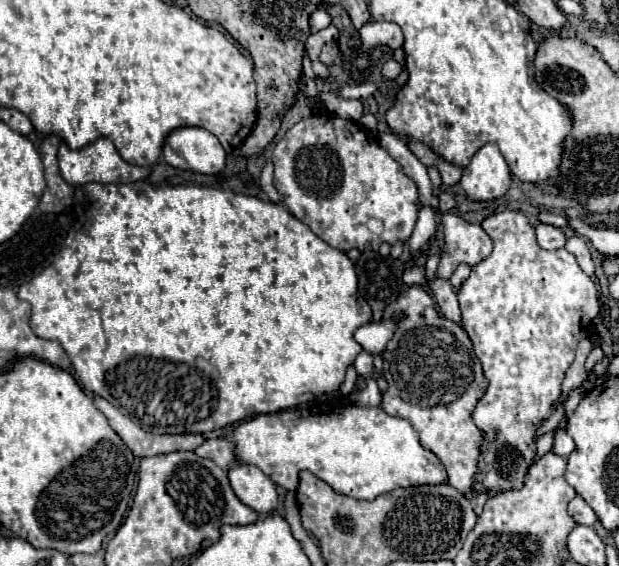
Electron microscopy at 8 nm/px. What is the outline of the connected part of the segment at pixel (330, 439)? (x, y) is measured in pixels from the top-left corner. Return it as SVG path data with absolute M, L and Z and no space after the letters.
M323 405L317 411L291 409L273 415L257 415L237 425L231 431L231 441L235 445L237 465L259 467L267 477L271 477L275 485L283 487L285 491L297 491L301 471L311 471L315 477L323 479L335 493L363 501L373 501L397 487L445 483L447 479L443 463L429 449L421 447L419 433L411 427L411 423L401 417L387 415L381 407Z

